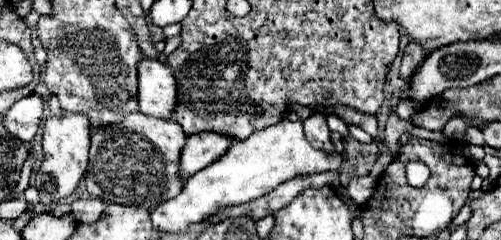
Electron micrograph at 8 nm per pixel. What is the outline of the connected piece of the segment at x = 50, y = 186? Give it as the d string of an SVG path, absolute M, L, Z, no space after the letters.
M63 110L61 116L51 116L43 128L43 158L35 170L35 188L39 190L43 204L53 204L67 198L87 172L91 122L85 114L73 114Z

